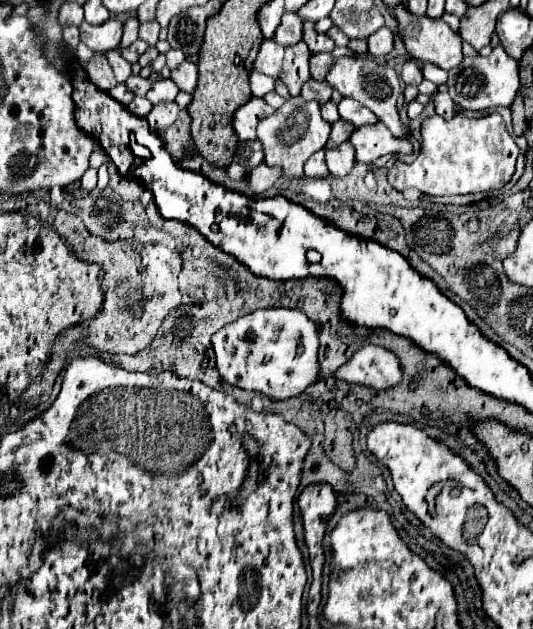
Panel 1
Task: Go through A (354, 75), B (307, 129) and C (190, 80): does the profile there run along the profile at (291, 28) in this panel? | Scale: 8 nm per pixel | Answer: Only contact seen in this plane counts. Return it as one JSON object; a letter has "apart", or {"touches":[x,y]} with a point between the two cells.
{"A":"apart","B":"apart","C":"apart"}

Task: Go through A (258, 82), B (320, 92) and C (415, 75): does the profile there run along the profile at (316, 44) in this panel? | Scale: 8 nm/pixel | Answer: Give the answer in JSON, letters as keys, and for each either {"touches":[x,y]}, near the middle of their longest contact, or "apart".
{"A":"apart","B":"apart","C":"apart"}

